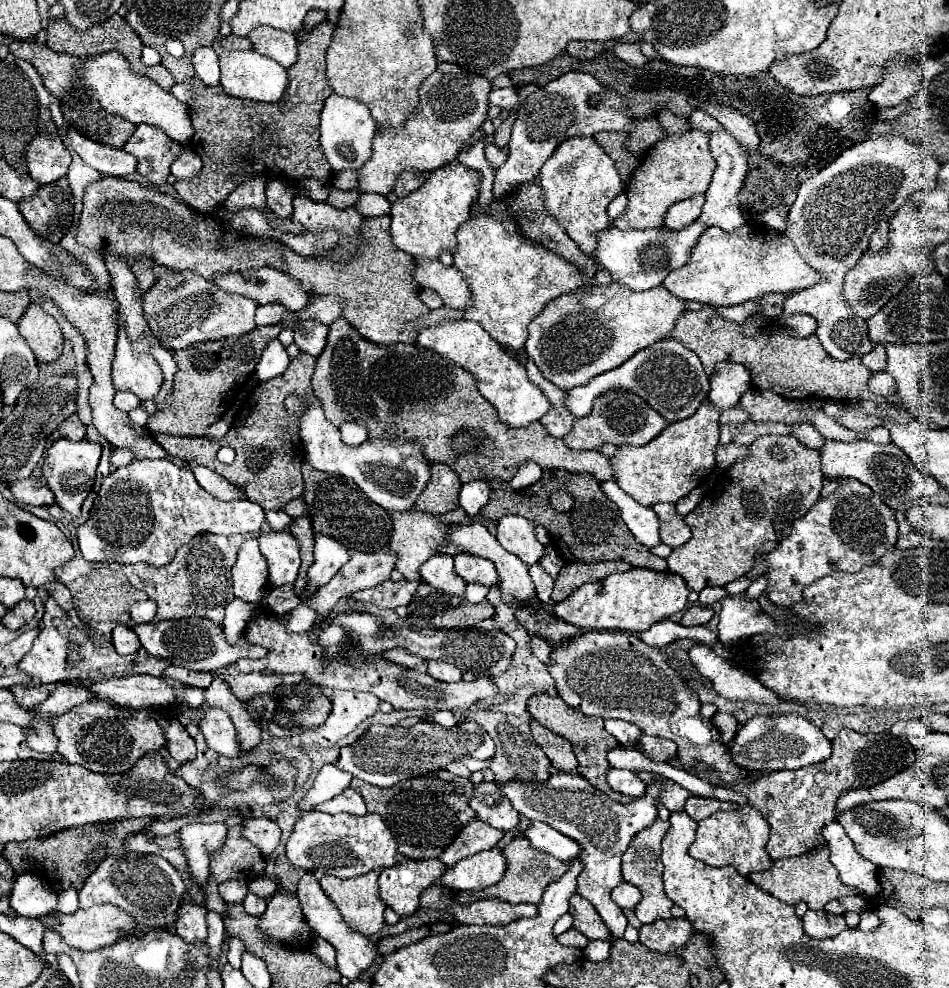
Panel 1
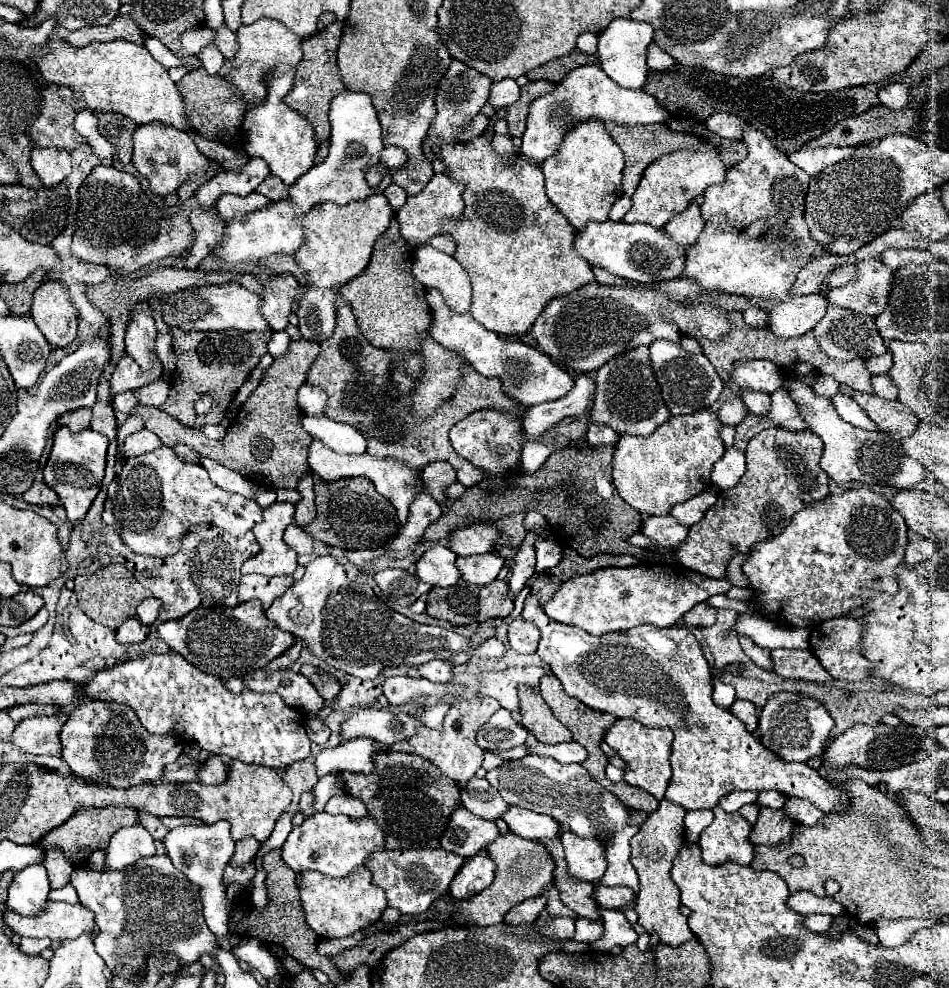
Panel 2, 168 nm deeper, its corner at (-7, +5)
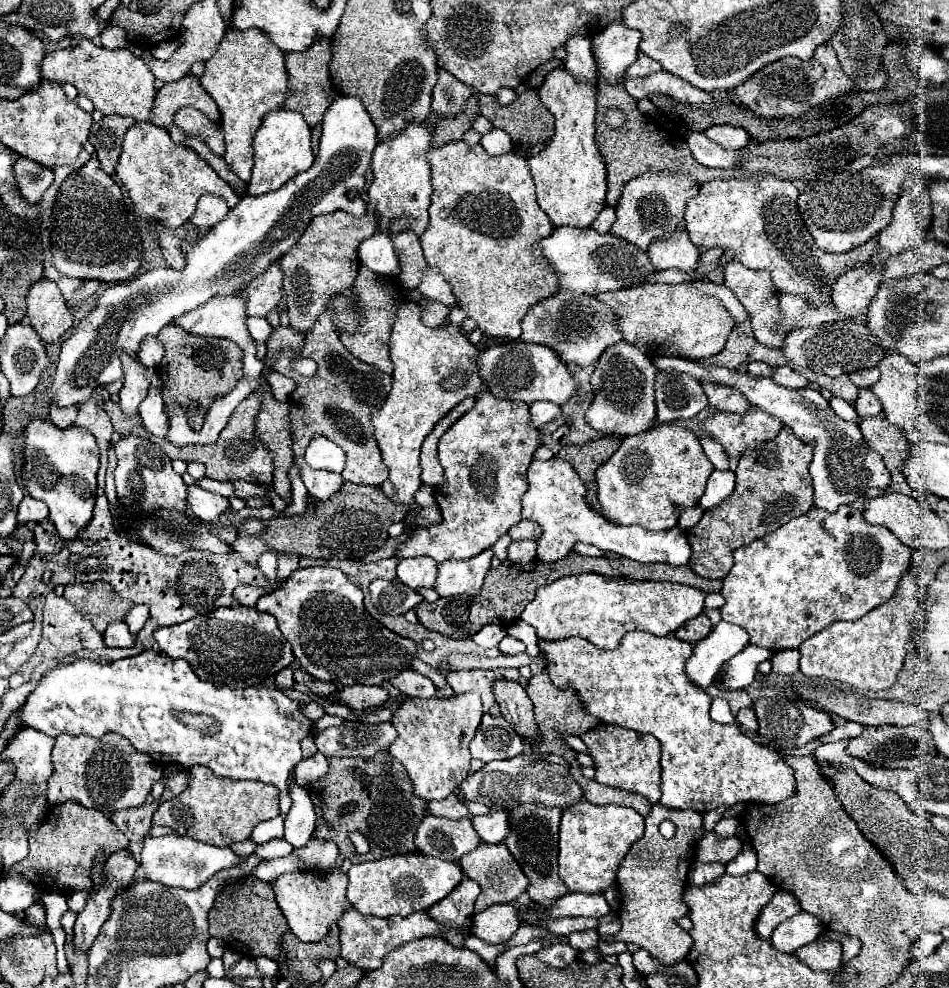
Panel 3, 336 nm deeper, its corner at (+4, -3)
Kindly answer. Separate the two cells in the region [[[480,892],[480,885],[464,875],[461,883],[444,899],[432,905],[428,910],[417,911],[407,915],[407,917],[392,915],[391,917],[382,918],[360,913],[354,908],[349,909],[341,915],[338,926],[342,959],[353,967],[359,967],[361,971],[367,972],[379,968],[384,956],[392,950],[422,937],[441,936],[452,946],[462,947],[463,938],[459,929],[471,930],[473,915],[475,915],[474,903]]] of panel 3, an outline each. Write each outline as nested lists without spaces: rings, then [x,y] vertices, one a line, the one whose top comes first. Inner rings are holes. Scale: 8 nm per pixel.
[[[464,875],[461,883],[450,894],[427,910],[430,917],[445,926],[445,935],[442,938],[454,947],[463,946],[459,929],[471,930],[475,915],[474,903],[480,892],[480,885]]]
[[[353,908],[341,915],[338,928],[342,959],[353,967],[359,967],[363,972],[379,968],[384,956],[406,943],[422,937],[442,937],[445,935],[445,926],[441,926],[439,922],[430,917],[427,910],[411,913],[407,917],[392,915],[382,918],[360,913]]]

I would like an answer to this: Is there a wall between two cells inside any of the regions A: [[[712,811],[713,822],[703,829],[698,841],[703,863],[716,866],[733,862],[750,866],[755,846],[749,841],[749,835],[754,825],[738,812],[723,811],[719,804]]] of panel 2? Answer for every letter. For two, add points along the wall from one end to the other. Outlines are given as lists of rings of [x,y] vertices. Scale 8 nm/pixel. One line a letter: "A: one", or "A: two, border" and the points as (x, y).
A: one

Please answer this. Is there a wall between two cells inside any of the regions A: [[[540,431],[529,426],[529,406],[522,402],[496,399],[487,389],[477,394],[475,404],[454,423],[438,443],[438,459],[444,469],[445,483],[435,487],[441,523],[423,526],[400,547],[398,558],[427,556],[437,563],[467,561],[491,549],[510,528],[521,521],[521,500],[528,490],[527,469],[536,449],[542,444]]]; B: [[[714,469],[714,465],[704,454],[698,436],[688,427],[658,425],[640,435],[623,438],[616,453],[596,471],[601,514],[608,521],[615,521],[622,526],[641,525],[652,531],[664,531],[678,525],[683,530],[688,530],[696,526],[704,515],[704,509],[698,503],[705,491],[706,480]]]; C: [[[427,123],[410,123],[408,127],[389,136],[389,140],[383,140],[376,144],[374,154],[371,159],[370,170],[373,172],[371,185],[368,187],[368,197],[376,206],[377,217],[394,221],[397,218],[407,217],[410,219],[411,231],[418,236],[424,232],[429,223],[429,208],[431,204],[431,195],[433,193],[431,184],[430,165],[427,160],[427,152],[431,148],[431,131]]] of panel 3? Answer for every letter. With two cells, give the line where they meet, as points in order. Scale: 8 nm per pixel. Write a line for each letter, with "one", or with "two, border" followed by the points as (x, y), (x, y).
A: one
B: two, border (697, 504), (682, 507), (678, 511), (677, 524)
C: one

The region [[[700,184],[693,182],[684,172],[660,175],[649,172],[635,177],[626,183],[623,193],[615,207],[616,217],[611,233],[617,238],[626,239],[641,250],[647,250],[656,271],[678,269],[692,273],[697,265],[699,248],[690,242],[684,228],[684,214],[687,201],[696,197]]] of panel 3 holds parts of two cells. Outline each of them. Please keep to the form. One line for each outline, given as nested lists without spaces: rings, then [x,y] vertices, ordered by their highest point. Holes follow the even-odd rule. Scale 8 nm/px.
[[[649,172],[635,177],[626,183],[623,193],[615,207],[616,217],[611,233],[617,238],[626,239],[641,250],[647,250],[650,242],[670,236],[684,225],[687,201],[696,197],[700,184],[693,182],[684,172],[660,175]]]
[[[684,226],[672,232],[670,236],[651,241],[647,252],[656,271],[678,269],[692,273],[694,265],[697,265],[701,257],[699,248],[690,242]]]

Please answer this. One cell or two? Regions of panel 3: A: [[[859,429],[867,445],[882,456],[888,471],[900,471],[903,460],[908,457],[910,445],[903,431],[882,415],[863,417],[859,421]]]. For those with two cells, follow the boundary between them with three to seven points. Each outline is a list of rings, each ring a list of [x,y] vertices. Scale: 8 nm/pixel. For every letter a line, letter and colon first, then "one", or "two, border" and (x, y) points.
A: one

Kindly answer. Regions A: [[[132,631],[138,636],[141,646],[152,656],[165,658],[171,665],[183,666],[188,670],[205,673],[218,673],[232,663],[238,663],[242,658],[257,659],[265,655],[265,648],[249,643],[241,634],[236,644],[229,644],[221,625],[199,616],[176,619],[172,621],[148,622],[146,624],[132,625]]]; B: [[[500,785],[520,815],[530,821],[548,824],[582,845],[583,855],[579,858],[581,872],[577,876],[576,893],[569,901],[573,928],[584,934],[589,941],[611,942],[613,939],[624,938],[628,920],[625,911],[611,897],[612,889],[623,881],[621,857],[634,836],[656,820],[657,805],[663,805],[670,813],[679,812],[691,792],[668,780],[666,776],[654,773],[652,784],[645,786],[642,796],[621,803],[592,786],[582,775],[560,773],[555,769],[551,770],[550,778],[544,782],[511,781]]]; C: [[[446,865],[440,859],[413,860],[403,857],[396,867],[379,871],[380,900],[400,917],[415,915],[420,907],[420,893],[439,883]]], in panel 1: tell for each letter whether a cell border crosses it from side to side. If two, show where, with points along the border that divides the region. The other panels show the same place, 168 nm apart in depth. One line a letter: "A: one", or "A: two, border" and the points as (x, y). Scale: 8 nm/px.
A: one
B: two, border (575, 893), (581, 895), (593, 906), (603, 919), (613, 938)
C: one

